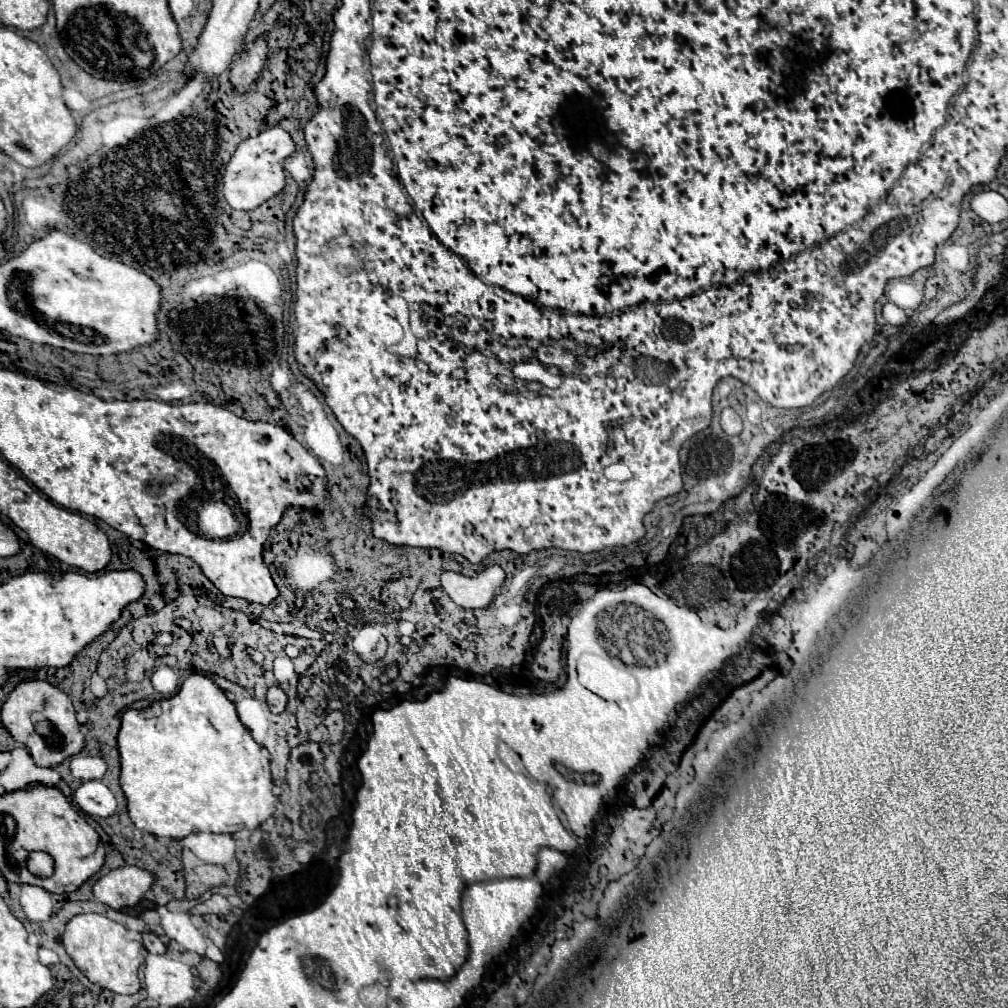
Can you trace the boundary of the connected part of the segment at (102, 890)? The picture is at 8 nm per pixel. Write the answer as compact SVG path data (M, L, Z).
M122 866L102 876L92 886L92 894L96 900L108 904L114 910L120 910L122 906L138 904L152 882L154 878L146 870L140 870L138 866Z

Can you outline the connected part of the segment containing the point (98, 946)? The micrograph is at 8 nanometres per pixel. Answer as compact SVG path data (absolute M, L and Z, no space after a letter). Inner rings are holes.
M80 914L66 924L62 944L80 972L100 988L112 990L116 994L136 994L140 990L138 966L146 958L146 948L136 936L122 924L100 916L100 914Z

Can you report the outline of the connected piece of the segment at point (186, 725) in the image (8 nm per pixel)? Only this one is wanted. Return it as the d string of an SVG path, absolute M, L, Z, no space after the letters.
M192 672L172 698L158 700L144 710L126 710L118 732L118 752L128 816L142 832L176 840L196 832L234 834L242 828L258 828L274 812L276 796L272 794L268 752L252 740L236 716L234 704L204 674Z

